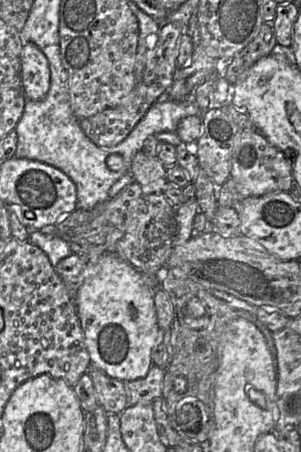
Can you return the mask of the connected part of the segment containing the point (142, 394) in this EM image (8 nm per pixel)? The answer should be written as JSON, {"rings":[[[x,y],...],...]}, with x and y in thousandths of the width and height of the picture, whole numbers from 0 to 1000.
{"rings":[[[505,808],[475,836],[415,845],[422,898],[465,887],[505,889],[538,876],[548,816]]]}

